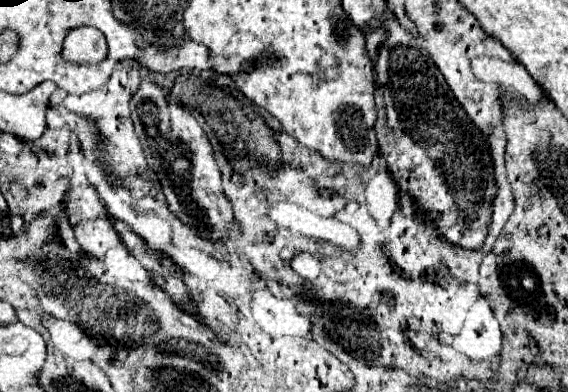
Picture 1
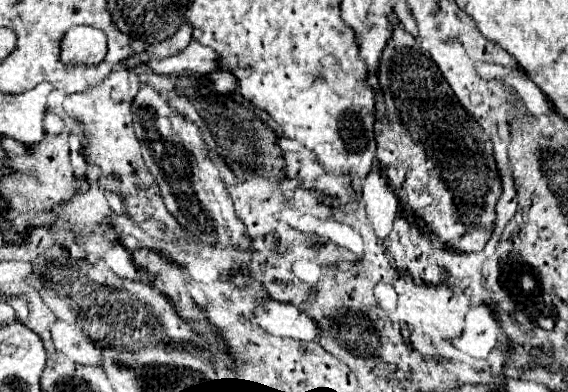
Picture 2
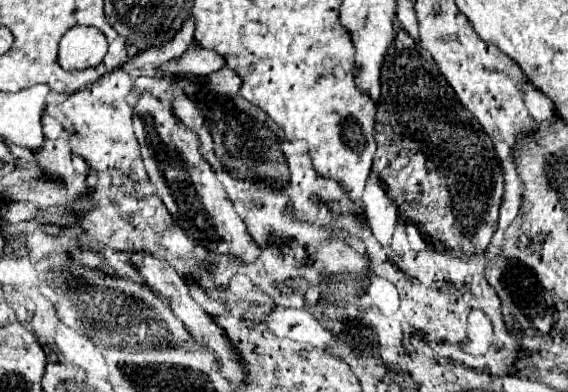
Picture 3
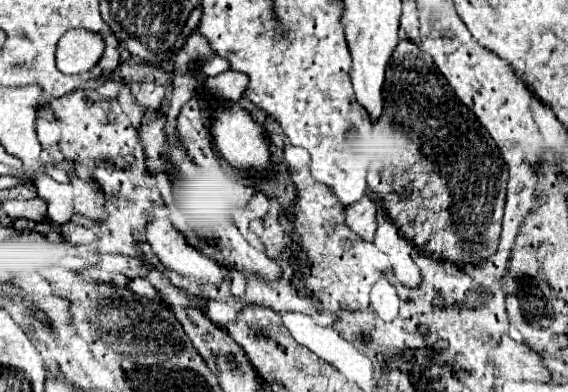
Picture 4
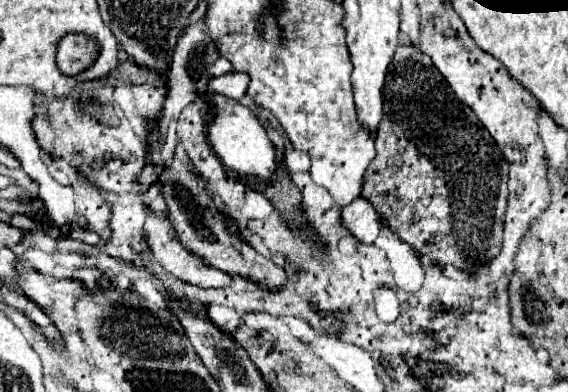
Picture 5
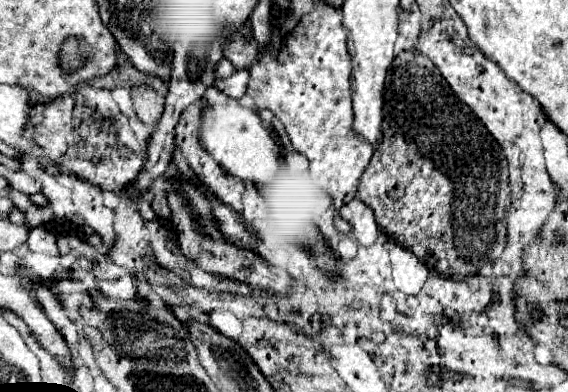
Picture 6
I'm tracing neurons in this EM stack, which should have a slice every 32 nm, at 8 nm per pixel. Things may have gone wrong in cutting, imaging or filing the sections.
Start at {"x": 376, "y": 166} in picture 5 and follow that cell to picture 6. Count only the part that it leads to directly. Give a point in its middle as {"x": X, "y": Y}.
{"x": 439, "y": 185}

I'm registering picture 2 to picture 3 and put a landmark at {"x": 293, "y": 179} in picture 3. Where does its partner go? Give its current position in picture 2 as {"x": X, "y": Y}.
{"x": 293, "y": 179}

